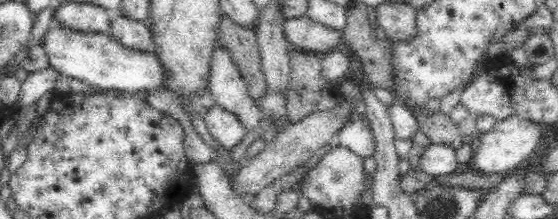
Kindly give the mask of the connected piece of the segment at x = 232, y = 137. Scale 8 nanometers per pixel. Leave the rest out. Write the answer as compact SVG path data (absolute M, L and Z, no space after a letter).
M214 104L203 116L209 133L226 149L232 149L243 139L247 128L229 111Z

